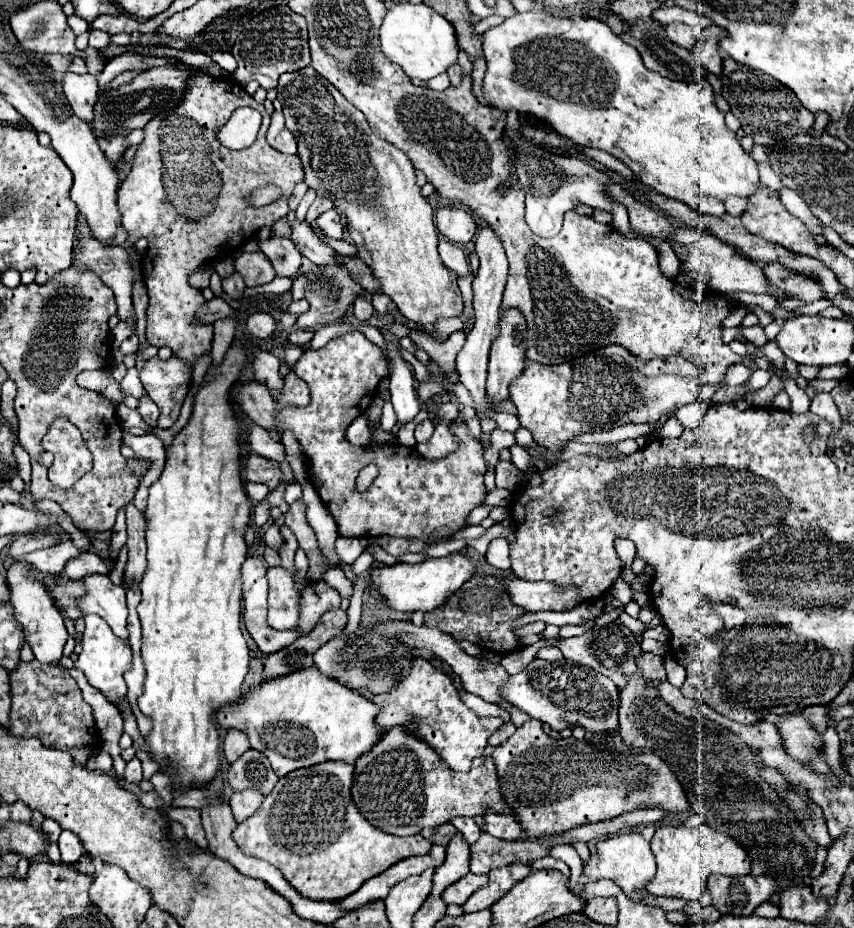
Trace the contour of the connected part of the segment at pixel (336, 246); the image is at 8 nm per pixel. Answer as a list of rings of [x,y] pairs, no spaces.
[[[325,234],[319,236],[322,240],[325,240],[331,248],[333,248],[336,252],[342,255],[355,255],[357,252],[356,246],[346,240],[335,240],[332,238],[327,237]]]

